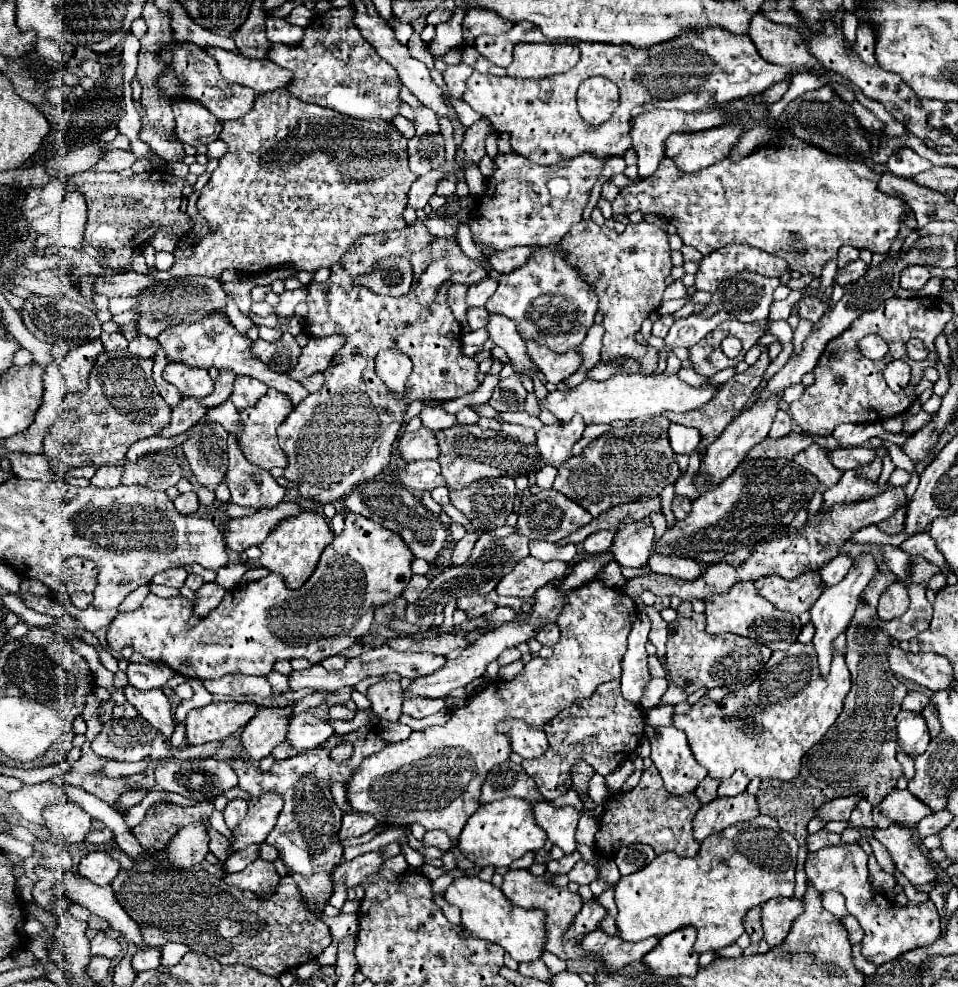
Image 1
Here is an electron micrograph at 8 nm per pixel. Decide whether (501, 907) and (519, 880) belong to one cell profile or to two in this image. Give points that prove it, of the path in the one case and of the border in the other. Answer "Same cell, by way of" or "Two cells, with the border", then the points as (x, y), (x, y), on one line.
Two cells, with the border (501, 888), (502, 893), (504, 893), (504, 895), (514, 905), (517, 905), (521, 908), (539, 909), (544, 911), (546, 932), (545, 950)

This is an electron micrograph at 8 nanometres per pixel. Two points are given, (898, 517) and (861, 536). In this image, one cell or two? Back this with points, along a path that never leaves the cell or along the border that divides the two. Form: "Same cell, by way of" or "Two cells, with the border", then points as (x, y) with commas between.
Two cells, with the border (876, 525), (876, 527), (878, 527), (880, 531), (883, 531), (888, 535), (896, 535), (904, 530)

